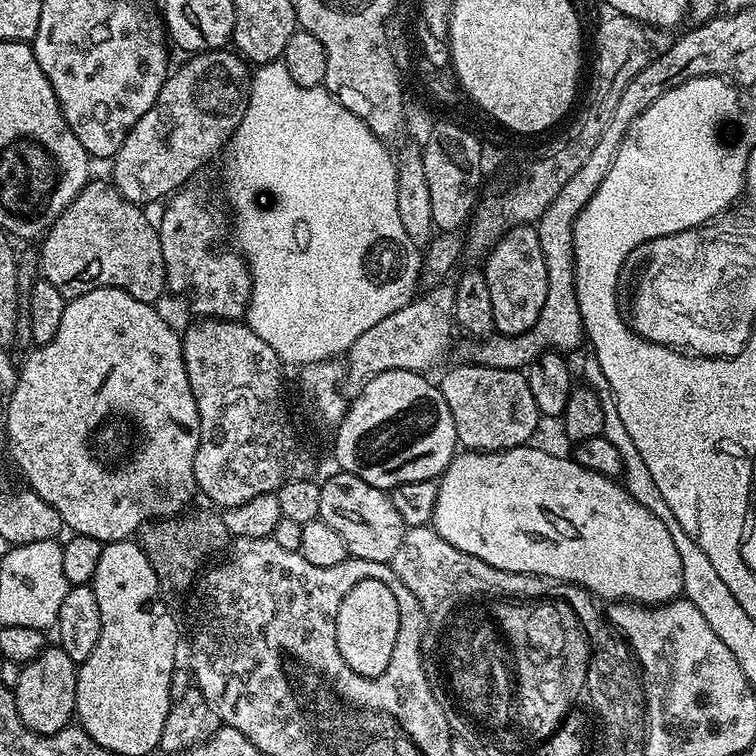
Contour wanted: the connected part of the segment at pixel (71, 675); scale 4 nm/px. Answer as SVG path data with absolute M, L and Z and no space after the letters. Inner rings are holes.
M58 646L45 647L29 664L23 665L21 677L14 689L16 709L30 730L43 736L54 734L73 723L76 711L76 674L78 666Z

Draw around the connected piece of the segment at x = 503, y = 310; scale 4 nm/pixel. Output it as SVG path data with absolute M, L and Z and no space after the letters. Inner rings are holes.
M531 223L509 227L503 236L489 249L482 264L486 278L486 286L490 286L490 302L494 305L492 327L499 335L517 336L538 322L538 314L542 314L542 306L546 306L548 279L546 278L546 258L542 258L542 242L538 242L538 234Z

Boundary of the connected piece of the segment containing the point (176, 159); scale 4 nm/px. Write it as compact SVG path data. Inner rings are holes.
M215 48L213 52L189 55L185 60L188 61L164 81L154 106L134 122L111 161L111 183L132 204L149 206L179 192L203 164L221 155L244 117L250 65L239 52Z

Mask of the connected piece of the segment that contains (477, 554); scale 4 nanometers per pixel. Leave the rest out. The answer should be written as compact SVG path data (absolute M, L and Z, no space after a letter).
M525 446L522 448L508 448L504 452L474 452L471 450L461 451L453 456L448 469L438 480L438 502L434 502L434 514L432 515L431 527L450 546L470 554L474 558L482 558L490 566L507 572L529 572L531 576L545 576L547 580L563 582L565 584L581 584L587 592L604 602L631 602L634 604L646 604L655 606L664 604L668 600L677 599L683 593L684 583L682 582L682 558L678 558L678 546L674 546L674 538L670 538L670 530L662 526L638 502L628 494L623 483L617 482L613 477L603 476L594 470L586 470L576 459L568 458L563 460L552 452L543 452L540 448Z

